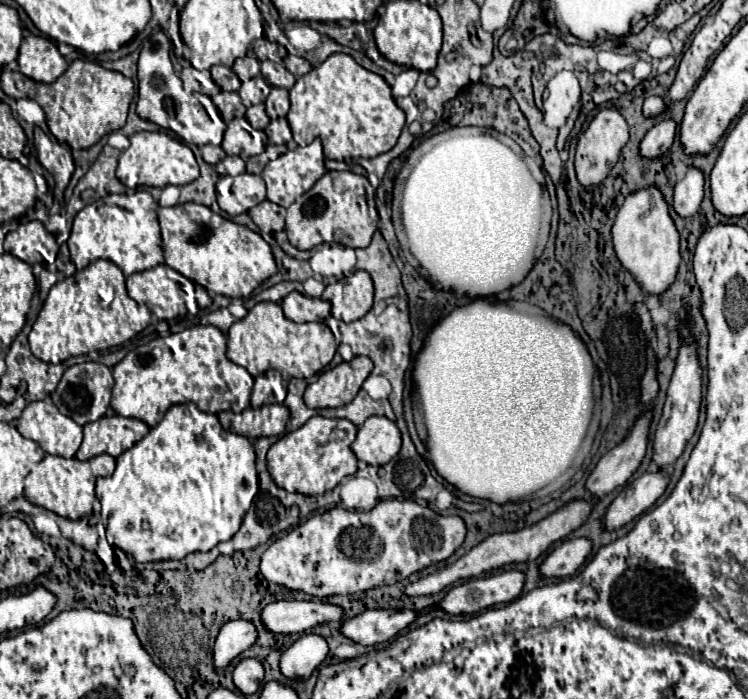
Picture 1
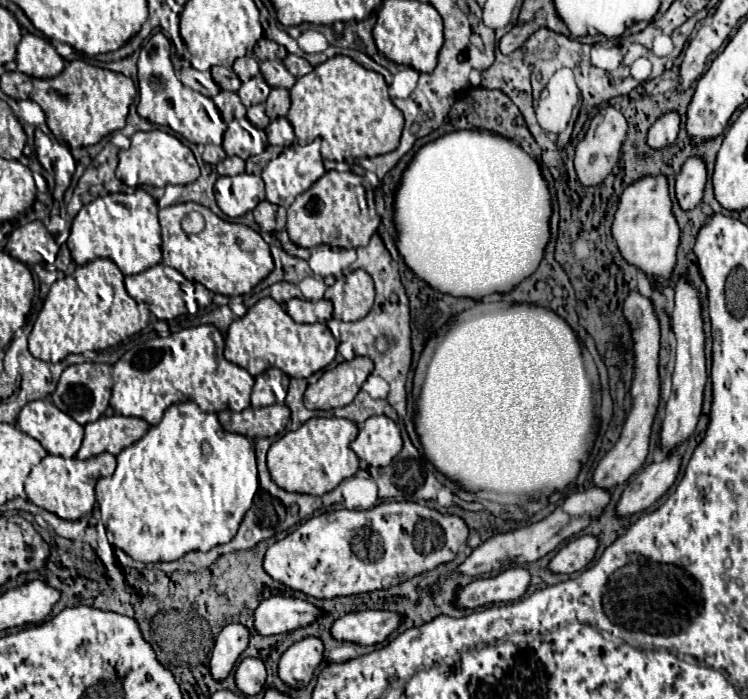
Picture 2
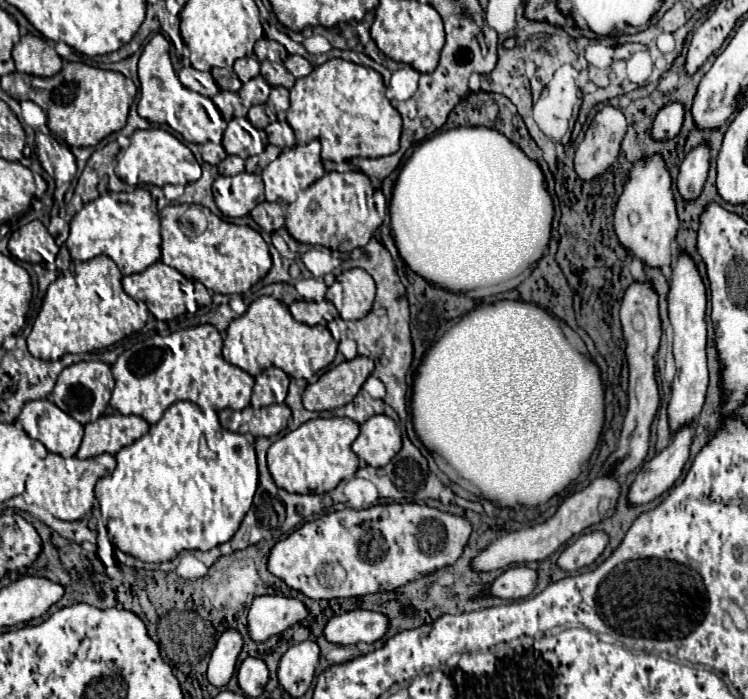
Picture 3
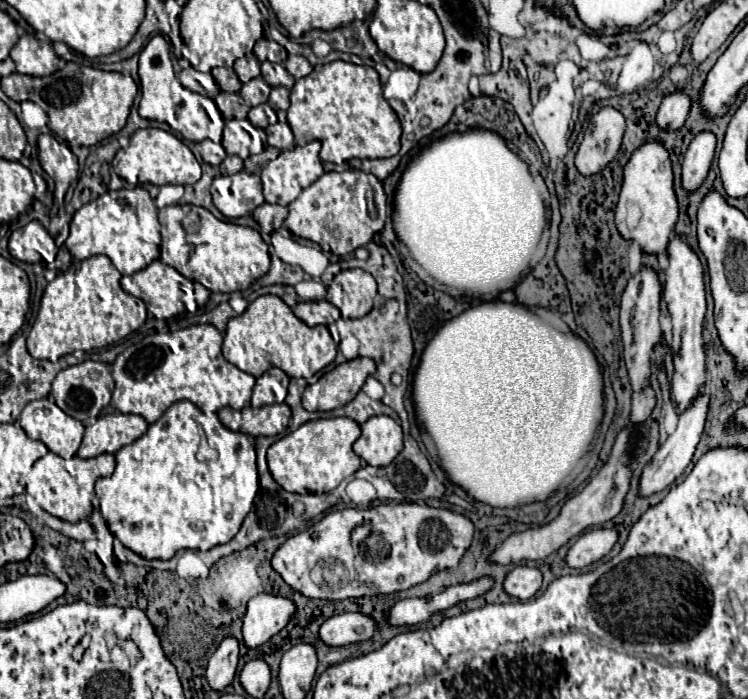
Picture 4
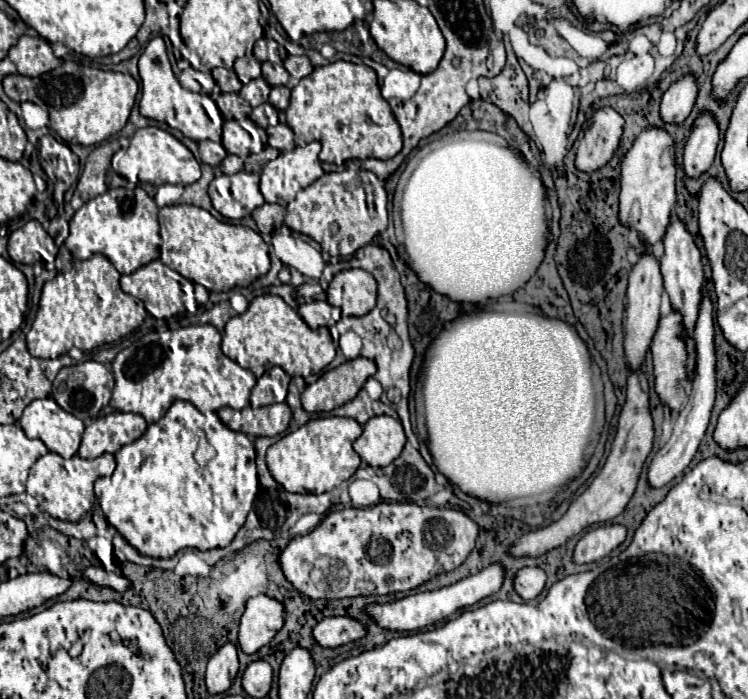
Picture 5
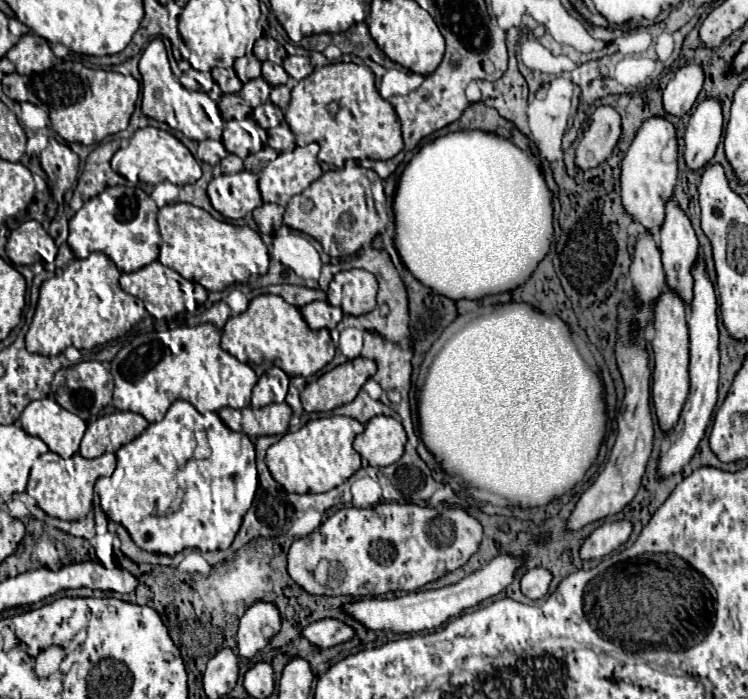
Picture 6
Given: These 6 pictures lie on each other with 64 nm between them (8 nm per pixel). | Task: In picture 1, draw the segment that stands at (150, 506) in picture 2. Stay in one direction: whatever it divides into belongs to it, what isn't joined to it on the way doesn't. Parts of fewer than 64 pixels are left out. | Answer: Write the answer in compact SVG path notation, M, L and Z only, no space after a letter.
M188 404L168 408L158 426L116 458L112 478L96 480L101 520L114 536L113 546L130 554L136 562L158 562L182 560L190 552L208 552L218 542L230 540L261 489L254 458L252 442L246 436L226 432L216 414L200 412L196 406Z

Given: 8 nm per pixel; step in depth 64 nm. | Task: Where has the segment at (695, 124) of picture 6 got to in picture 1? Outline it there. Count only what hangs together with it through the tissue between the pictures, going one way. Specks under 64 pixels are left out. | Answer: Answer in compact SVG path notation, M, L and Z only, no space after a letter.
M690 168L686 176L674 186L674 210L680 218L690 218L698 212L704 198L704 176L698 168Z

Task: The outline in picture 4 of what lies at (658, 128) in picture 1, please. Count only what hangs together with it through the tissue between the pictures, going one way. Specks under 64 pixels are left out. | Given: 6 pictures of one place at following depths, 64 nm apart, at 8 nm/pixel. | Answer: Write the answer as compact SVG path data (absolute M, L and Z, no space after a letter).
M680 90L676 94L666 96L656 116L660 130L674 130L674 132L680 130L682 124L686 122L688 110L690 110L690 98L686 92Z

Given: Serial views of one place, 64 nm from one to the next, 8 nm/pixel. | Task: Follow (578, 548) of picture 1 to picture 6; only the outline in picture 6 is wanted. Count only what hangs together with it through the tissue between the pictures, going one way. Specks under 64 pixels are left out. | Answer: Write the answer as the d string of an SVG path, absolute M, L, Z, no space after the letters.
M628 520L602 524L582 542L580 558L594 560L594 558L602 558L602 556L614 552L620 544L624 544L628 540L630 532L632 532L632 524Z

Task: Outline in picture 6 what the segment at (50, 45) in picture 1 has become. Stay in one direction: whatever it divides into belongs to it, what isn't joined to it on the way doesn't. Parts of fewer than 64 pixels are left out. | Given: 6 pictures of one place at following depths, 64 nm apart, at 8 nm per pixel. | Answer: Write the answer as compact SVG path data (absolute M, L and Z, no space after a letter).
M24 34L16 46L12 46L6 58L16 66L18 74L44 72L56 64L48 40L36 34Z

